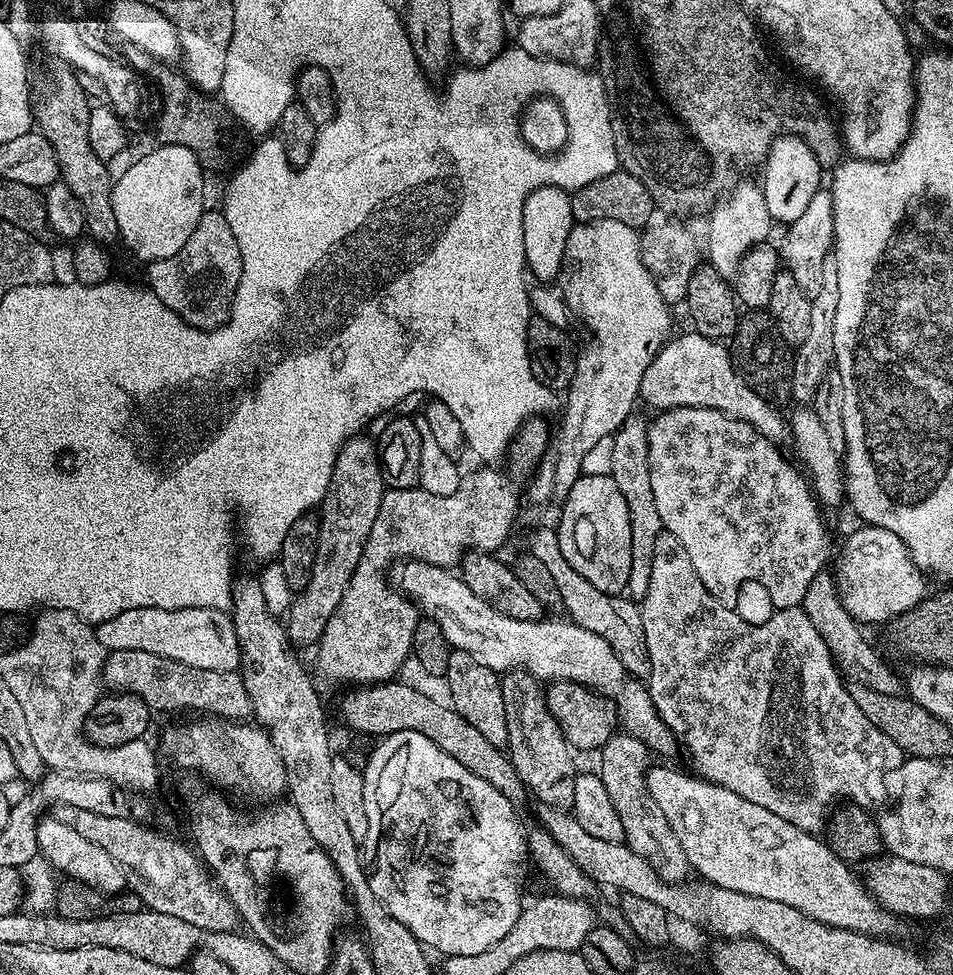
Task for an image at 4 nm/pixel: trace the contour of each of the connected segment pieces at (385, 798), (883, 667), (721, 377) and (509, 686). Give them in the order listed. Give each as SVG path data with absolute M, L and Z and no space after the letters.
M402 730L390 734L387 738L381 739L380 744L372 752L372 757L368 760L368 765L363 765L364 785L366 786L366 818L368 819L368 840L376 843L376 849L372 852L372 864L370 860L370 875L368 881L374 890L376 897L414 934L414 938L420 941L425 949L440 952L444 956L461 956L462 954L482 954L498 938L503 938L510 934L510 926L518 922L522 911L520 904L520 891L524 888L524 860L526 864L526 832L520 829L520 820L516 817L513 801L506 799L490 782L482 782L478 774L470 774L462 762L454 762L446 750L434 746L430 738L418 734L414 730Z
M825 570L814 574L810 584L806 586L804 603L802 605L806 618L814 622L814 630L822 634L822 642L826 644L836 667L848 680L862 682L862 686L870 686L870 690L878 690L878 694L901 695L902 676L895 672L882 657L876 653L876 648L864 637L865 629L844 606L836 594L836 580L831 571Z
M688 330L685 336L669 339L658 355L646 366L640 383L639 399L644 400L652 410L665 408L709 408L718 410L735 420L746 422L758 430L767 440L787 441L790 436L790 424L780 417L781 409L758 398L750 386L732 365L731 351L721 341L711 340L694 330Z
M513 670L500 676L502 686L502 702L506 706L506 751L512 759L514 770L518 770L518 778L522 778L525 789L532 792L544 806L570 806L574 802L574 782L578 775L578 767L572 761L573 749L568 747L566 738L550 710L544 697L545 685L529 672Z

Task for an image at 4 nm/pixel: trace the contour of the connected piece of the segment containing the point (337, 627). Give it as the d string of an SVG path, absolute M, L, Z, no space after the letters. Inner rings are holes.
M480 466L477 472L467 473L458 490L445 496L430 494L419 486L388 488L342 602L330 614L320 643L315 645L317 670L336 684L348 684L344 686L391 681L412 656L416 620L412 601L397 591L386 575L390 566L405 560L424 560L448 570L471 551L495 553L512 532L519 504L515 486L496 466Z

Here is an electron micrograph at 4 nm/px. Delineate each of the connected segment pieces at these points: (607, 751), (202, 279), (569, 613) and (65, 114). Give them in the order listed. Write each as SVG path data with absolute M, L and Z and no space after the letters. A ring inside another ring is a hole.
M621 731L613 734L610 739L598 750L600 756L600 768L598 775L602 778L602 786L606 786L610 794L610 802L614 802L614 810L618 810L618 819L622 821L624 831L623 843L628 848L644 856L650 863L652 869L659 874L667 884L679 884L690 876L686 850L682 850L682 844L670 830L670 822L658 810L654 798L650 798L650 790L646 790L644 777L648 775L650 767L650 753L638 738L634 738L629 732Z
M205 211L203 218L194 226L194 234L170 258L153 260L147 265L147 287L174 314L178 314L190 326L201 330L219 328L232 314L232 299L242 278L242 254L230 222L223 211Z
M555 527L534 529L532 537L528 540L527 551L534 558L538 558L538 562L546 566L550 578L554 578L554 583L558 586L558 594L562 594L567 619L586 630L591 630L593 634L598 634L598 638L604 638L610 644L610 650L614 650L618 662L626 666L631 676L648 677L652 667L650 654L646 650L646 634L642 630L642 618L637 601L620 594L611 596L602 590L594 590L594 586L590 586L590 582L586 582L586 578L582 578L578 570L571 568L560 553Z
M62 70L48 84L44 93L34 100L34 124L38 131L50 142L60 166L60 180L80 200L84 211L84 226L87 235L93 241L105 246L112 246L120 240L118 218L114 218L112 205L113 173L108 173L109 165L100 160L98 154L91 148L88 137L90 114L93 105L88 102L84 88L75 80L73 73Z

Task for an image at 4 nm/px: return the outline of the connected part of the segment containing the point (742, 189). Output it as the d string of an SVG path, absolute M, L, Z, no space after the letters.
M749 178L741 179L732 185L723 198L716 201L707 213L708 248L706 244L706 260L712 269L720 276L732 278L740 259L756 244L763 244L769 239L774 221L770 210L766 210L764 189Z

